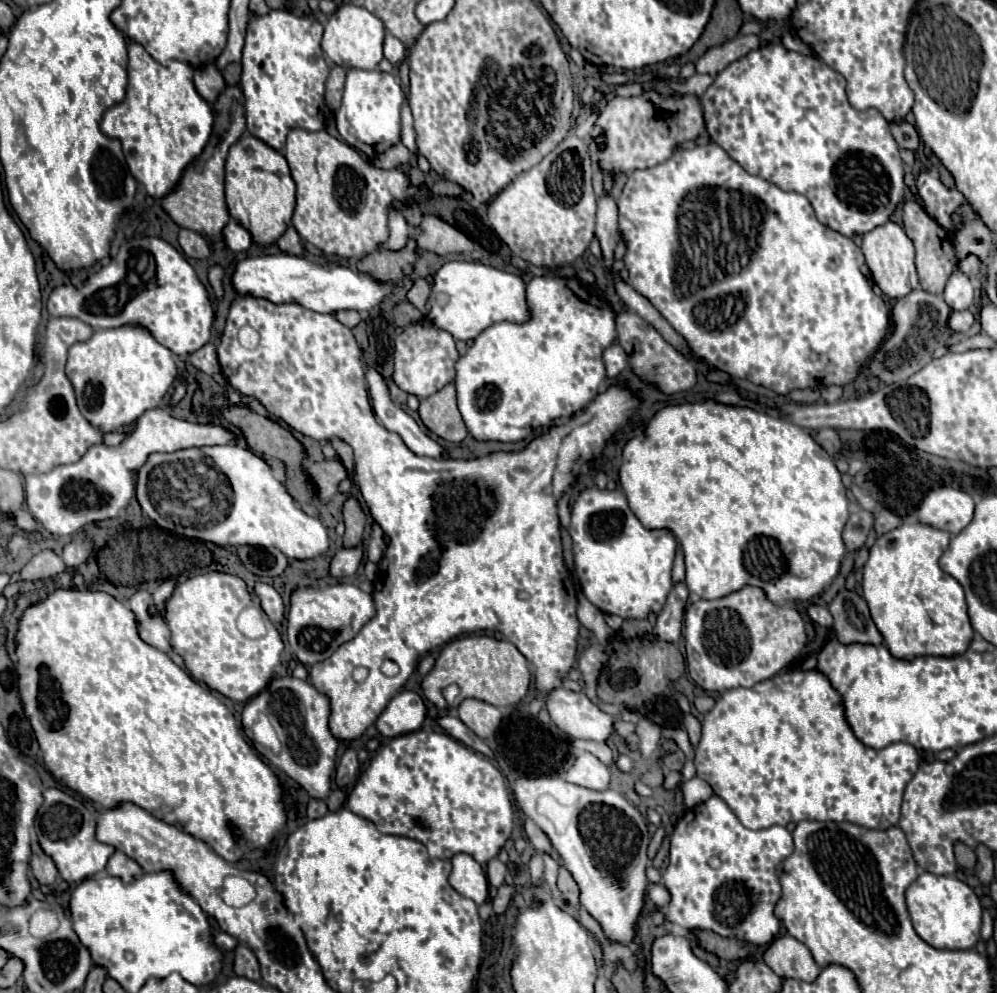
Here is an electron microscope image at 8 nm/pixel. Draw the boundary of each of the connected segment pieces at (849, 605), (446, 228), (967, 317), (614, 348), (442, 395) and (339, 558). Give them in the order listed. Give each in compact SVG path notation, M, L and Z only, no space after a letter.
M841 589L833 599L833 603L829 605L829 611L835 619L833 629L839 643L843 645L851 645L851 643L881 645L883 643L883 635L875 629L867 603L857 593Z
M425 215L421 225L415 229L415 241L421 249L449 255L449 253L471 253L473 241L467 239L461 231L457 231L447 221L439 219L437 215Z
M953 311L951 317L949 317L949 327L955 331L955 333L967 333L969 327L973 325L975 317L971 311Z
M613 343L611 347L607 347L603 351L603 363L605 363L605 369L607 369L607 377L615 379L627 367L627 355L617 343Z
M449 383L435 395L419 403L419 417L423 425L449 443L461 443L467 437L467 429L455 403L455 387Z
M363 545L339 549L331 561L331 575L335 575L335 577L353 575L357 571L361 559L363 559Z

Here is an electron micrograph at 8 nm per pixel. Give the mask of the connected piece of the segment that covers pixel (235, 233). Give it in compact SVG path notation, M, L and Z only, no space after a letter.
M229 221L229 225L223 229L225 235L225 245L233 251L245 251L253 245L251 233L237 221Z

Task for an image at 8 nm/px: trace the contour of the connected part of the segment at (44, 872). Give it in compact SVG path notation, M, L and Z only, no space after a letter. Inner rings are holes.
M33 843L33 857L31 857L31 871L41 885L53 885L59 877L59 871L49 855L43 853L39 843Z

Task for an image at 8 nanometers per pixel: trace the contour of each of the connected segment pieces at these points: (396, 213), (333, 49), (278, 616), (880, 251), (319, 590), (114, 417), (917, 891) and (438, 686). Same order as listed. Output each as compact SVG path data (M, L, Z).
M389 207L389 229L391 229L391 235L389 235L387 247L389 249L405 247L405 241L409 237L409 225L397 207Z
M353 3L341 5L327 21L323 33L323 51L325 55L341 67L359 67L359 69L375 69L383 59L383 41L385 41L385 25L383 21L369 13L363 7Z
M255 583L253 589L255 589L255 593L257 593L259 601L261 601L261 609L267 613L267 617L273 623L279 623L283 619L283 613L285 613L281 595L271 585L265 585L265 583Z
M887 221L885 225L875 227L873 231L865 233L861 251L871 269L873 281L879 285L879 289L889 299L901 299L919 287L919 279L917 279L917 271L915 271L915 263L913 263L913 259L915 259L913 243L897 223Z
M335 583L327 587L305 587L291 593L291 607L287 615L287 639L297 659L311 667L331 657L343 643L355 639L361 627L375 615L373 599L369 593L355 585Z
M123 325L117 329L97 329L91 339L75 343L69 349L67 359L67 377L73 383L77 405L83 413L83 417L97 427L99 431L119 431L139 419L143 411L155 409L165 399L167 391L171 389L175 377L177 377L177 357L167 347L159 345L155 337L141 325Z
M921 873L905 893L907 909L917 935L935 949L973 949L981 929L981 901L969 885L955 877Z
M469 635L455 639L443 647L439 659L435 661L433 671L423 679L421 689L425 697L439 709L449 707L447 699L443 697L443 689L453 683L459 685L459 695L453 701L453 707L467 697L481 699L495 707L507 707L527 695L529 681L531 681L529 663L511 641L495 639L489 635Z

